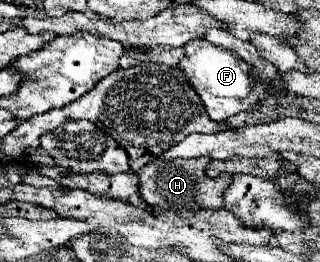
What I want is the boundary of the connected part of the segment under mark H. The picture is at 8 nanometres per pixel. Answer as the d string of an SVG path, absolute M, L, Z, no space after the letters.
M210 157L198 159L178 159L162 161L154 159L150 165L144 165L138 171L138 193L148 205L164 209L222 209L222 193L230 183L230 177L206 177L206 165Z

